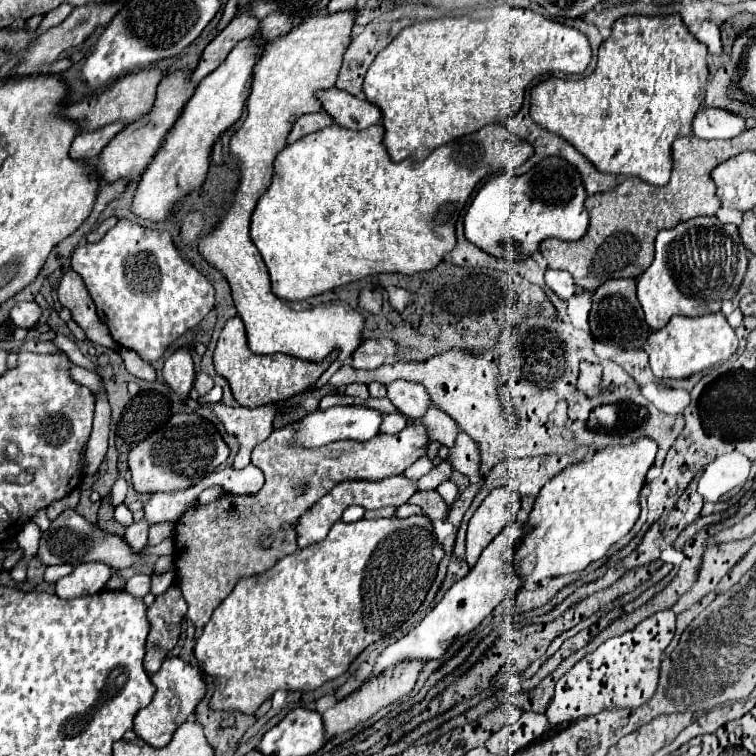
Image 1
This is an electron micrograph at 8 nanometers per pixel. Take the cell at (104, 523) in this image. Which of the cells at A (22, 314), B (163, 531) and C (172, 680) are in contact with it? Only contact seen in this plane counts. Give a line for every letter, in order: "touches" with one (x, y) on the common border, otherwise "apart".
A: apart
B: apart
C: apart

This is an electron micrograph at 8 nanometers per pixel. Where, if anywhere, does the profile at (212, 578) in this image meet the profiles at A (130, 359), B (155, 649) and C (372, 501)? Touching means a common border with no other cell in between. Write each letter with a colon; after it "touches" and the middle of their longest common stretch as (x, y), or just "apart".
A: apart
B: touches (182, 597)
C: touches (329, 491)

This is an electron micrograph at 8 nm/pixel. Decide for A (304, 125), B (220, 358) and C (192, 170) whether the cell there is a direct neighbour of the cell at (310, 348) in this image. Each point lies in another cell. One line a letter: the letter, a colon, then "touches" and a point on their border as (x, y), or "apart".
A: touches (297, 119)
B: touches (278, 353)
C: touches (253, 73)

